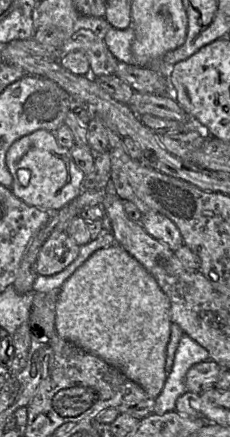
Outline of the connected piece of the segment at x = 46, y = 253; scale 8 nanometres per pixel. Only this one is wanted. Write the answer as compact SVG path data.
M66 231L48 237L38 252L37 274L51 276L59 273L76 259L79 249Z

